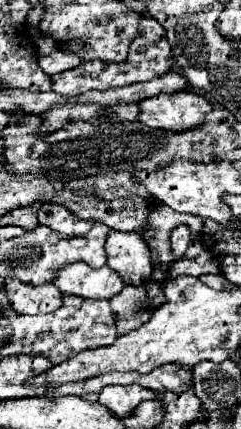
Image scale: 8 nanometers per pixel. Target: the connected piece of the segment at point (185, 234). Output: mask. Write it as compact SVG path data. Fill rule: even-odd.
M177 225L173 231L171 231L171 249L177 257L183 257L183 253L187 251L189 243L193 241L193 233L187 225Z

